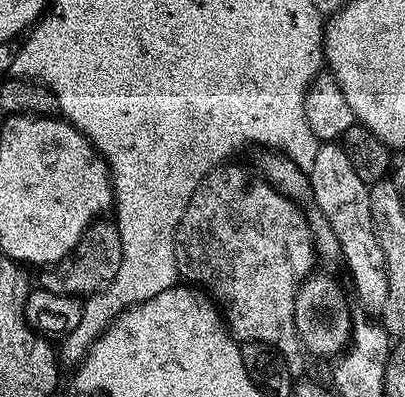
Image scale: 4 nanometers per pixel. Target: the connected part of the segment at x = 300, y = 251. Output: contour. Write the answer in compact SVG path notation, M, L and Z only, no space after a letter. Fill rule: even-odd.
M233 165L218 166L202 180L199 188L195 188L173 242L177 272L186 283L206 286L201 288L211 295L225 319L229 333L238 343L265 342L281 351L282 355L290 356L299 350L297 328L293 323L297 290L314 273L313 261L319 258L313 246L313 233L306 211L301 211L294 199L280 194L269 182L253 182L251 171Z

